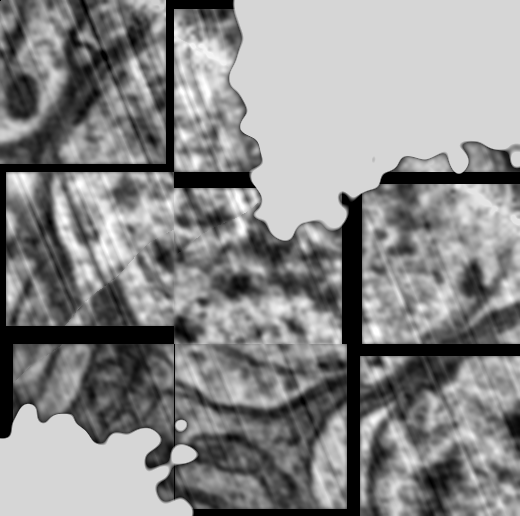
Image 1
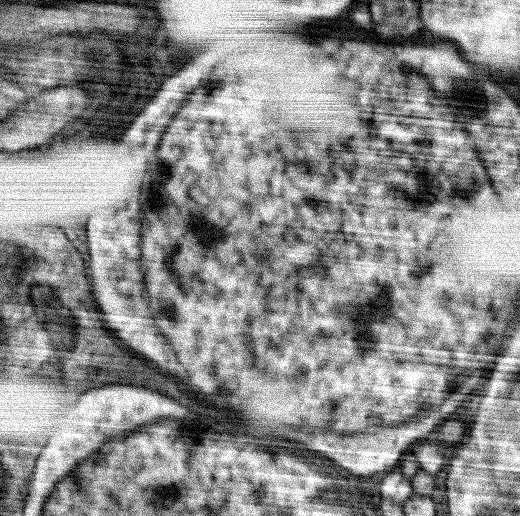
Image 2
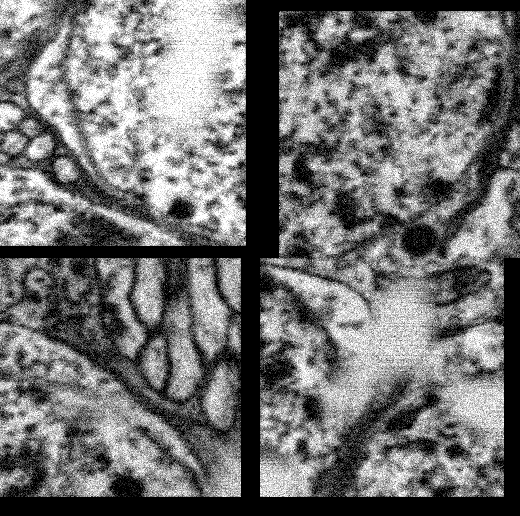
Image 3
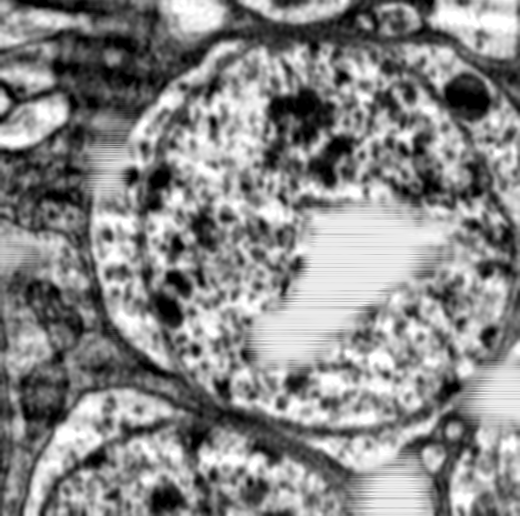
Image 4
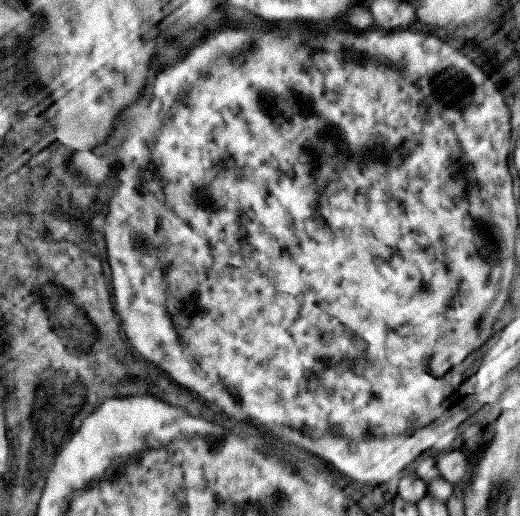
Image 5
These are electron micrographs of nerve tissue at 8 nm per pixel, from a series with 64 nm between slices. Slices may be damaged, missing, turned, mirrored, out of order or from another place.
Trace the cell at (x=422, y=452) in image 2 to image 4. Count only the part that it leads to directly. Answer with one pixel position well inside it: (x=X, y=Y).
(x=433, y=455)

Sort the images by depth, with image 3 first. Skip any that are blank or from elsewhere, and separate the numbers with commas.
3, 1, 2, 4, 5

